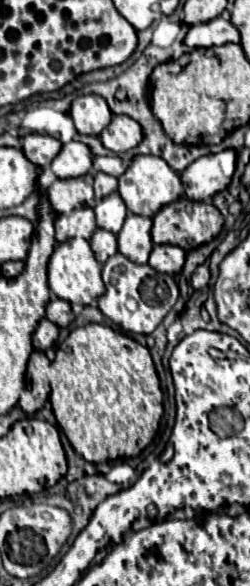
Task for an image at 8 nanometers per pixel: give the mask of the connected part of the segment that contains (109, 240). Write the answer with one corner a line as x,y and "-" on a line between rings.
96,229
92,239
90,239
90,247
96,255
96,259
100,263
104,263
110,255
114,255
118,251
118,245
116,245
116,235
106,231
106,229

